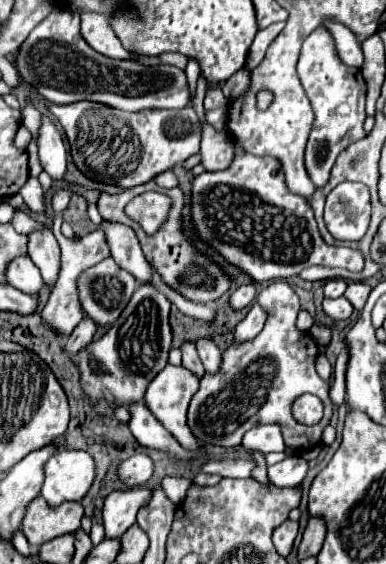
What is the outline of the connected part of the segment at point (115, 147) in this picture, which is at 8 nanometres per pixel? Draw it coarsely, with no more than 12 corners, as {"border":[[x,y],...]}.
{"border":[[48,104],[76,168],[122,190],[200,150],[194,108]]}

